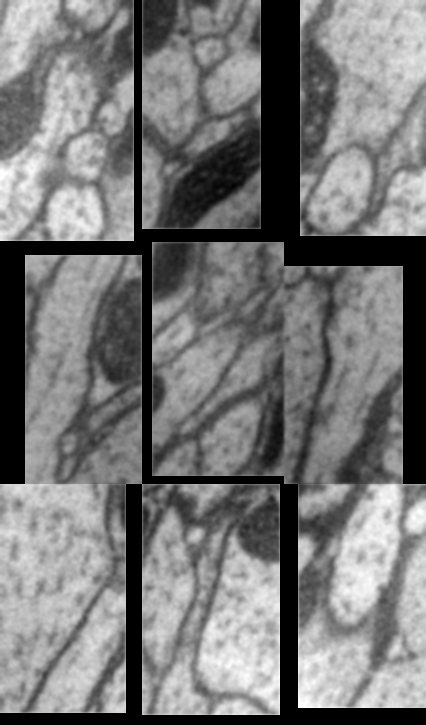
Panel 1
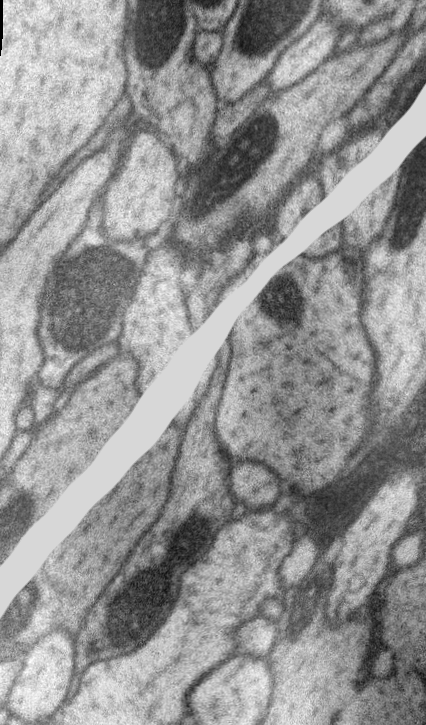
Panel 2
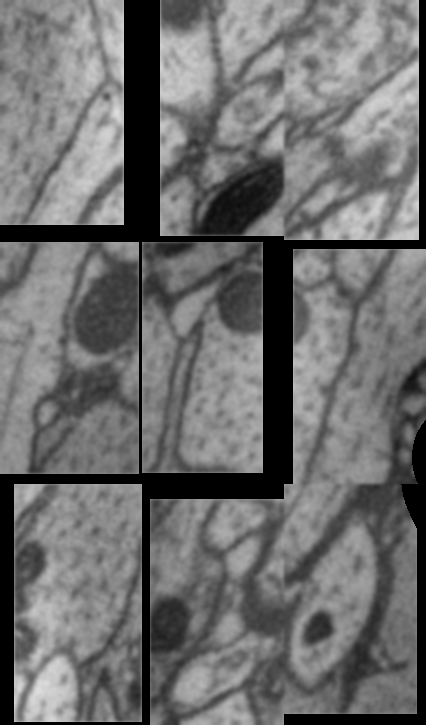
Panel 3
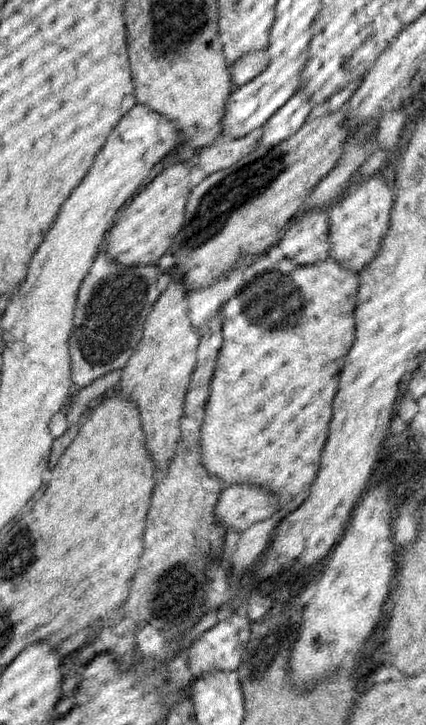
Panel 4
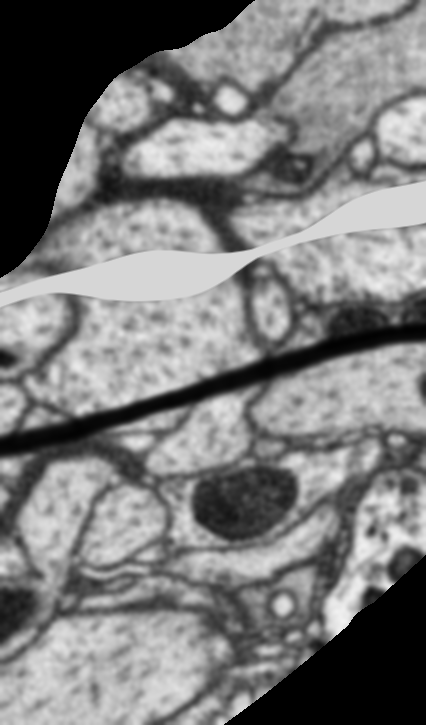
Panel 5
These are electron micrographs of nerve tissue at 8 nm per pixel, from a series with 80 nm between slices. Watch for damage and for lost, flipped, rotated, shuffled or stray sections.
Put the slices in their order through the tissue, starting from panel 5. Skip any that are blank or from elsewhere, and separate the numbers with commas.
5, 2, 1, 4, 3

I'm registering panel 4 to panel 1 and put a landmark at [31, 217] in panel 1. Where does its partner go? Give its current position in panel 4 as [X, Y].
[190, 687]

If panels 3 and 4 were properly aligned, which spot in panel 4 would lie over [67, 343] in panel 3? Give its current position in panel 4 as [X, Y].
[76, 358]

